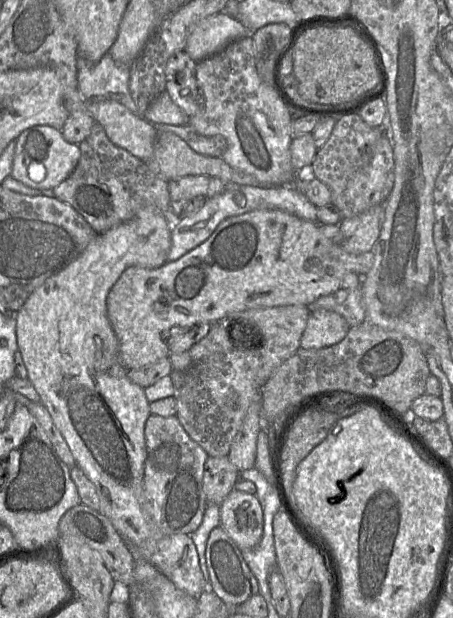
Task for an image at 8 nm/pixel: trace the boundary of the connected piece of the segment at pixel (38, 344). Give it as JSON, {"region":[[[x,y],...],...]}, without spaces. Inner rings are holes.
{"region":[[[145,208],[139,211],[132,219],[123,222],[104,233],[97,233],[95,238],[88,244],[84,252],[71,264],[58,273],[47,278],[39,287],[37,287],[27,298],[23,306],[16,313],[16,337],[18,350],[22,355],[24,365],[27,369],[27,379],[33,384],[40,396],[41,403],[47,408],[52,420],[63,438],[65,439],[76,465],[80,467],[88,479],[95,485],[99,499],[99,512],[107,517],[119,536],[128,545],[133,545],[141,557],[152,563],[161,573],[163,573],[179,590],[186,594],[198,598],[205,590],[205,579],[199,564],[199,557],[196,546],[188,534],[166,535],[157,526],[148,514],[142,510],[143,504],[143,475],[144,463],[146,459],[146,443],[144,428],[147,419],[151,415],[150,403],[148,402],[145,389],[133,383],[128,377],[128,371],[122,364],[119,357],[119,342],[112,328],[107,315],[107,296],[113,285],[119,279],[121,274],[130,267],[142,267],[155,269],[161,267],[167,262],[168,253],[171,247],[171,229],[166,216],[155,208]]]}

